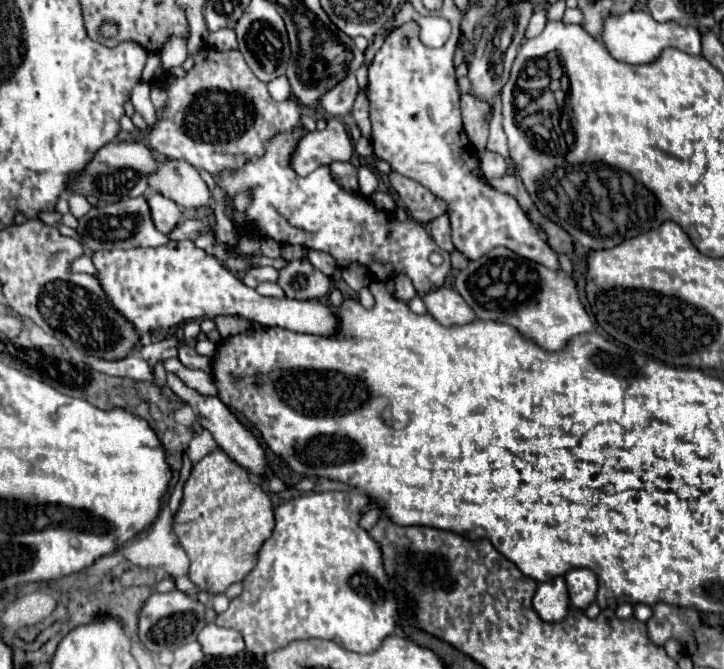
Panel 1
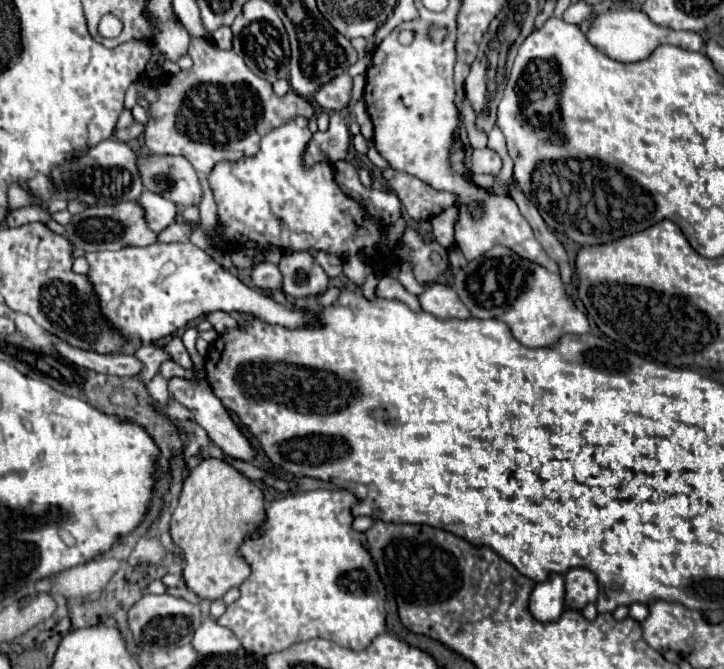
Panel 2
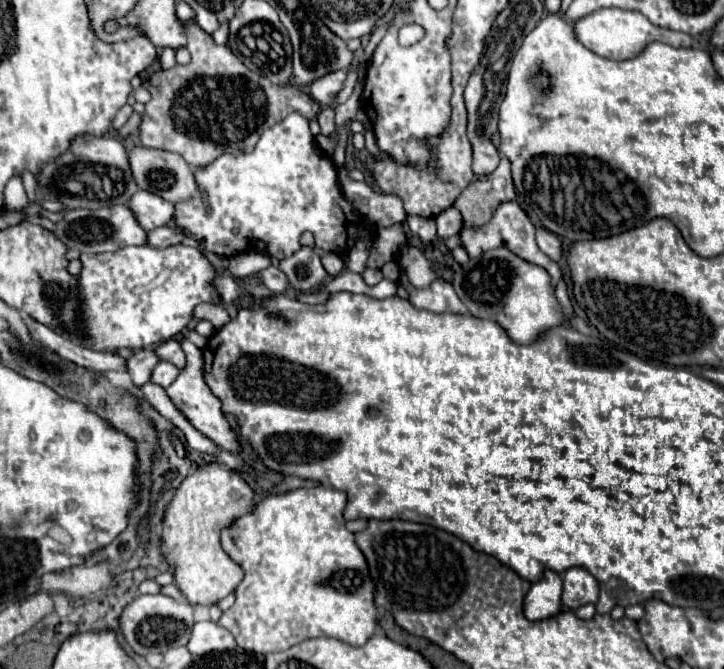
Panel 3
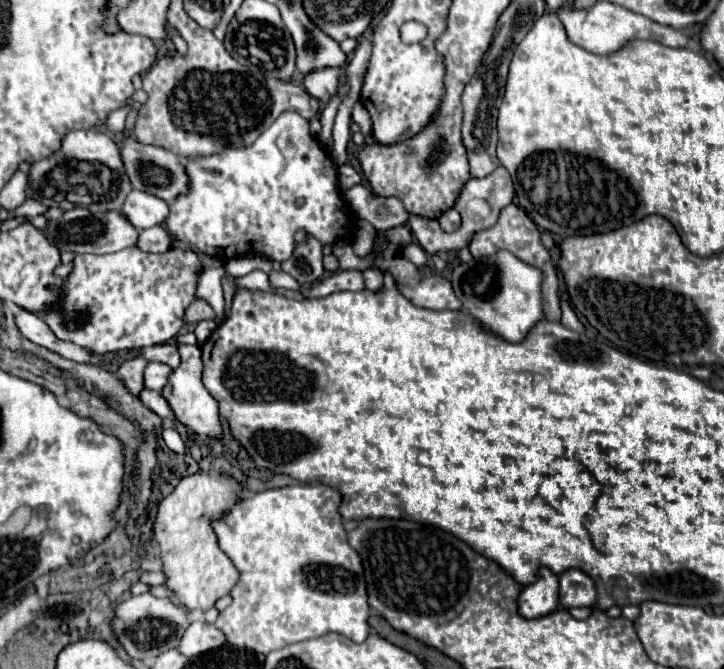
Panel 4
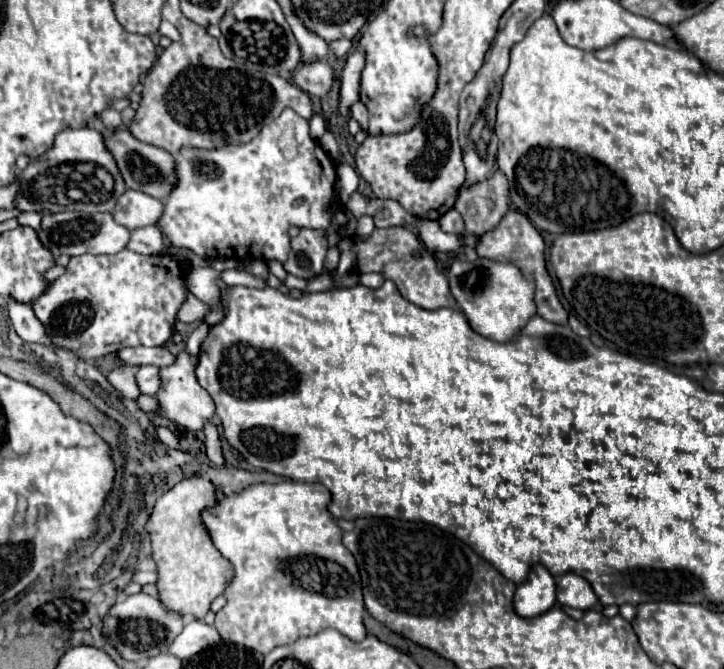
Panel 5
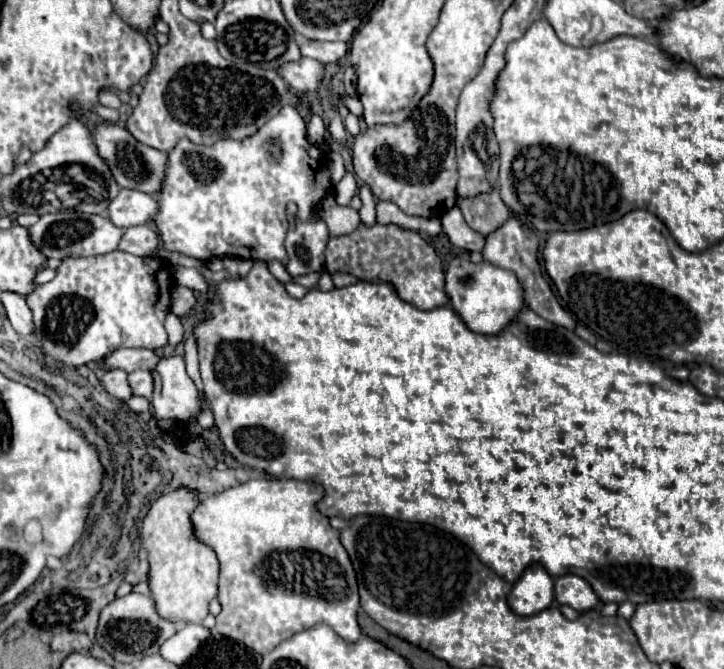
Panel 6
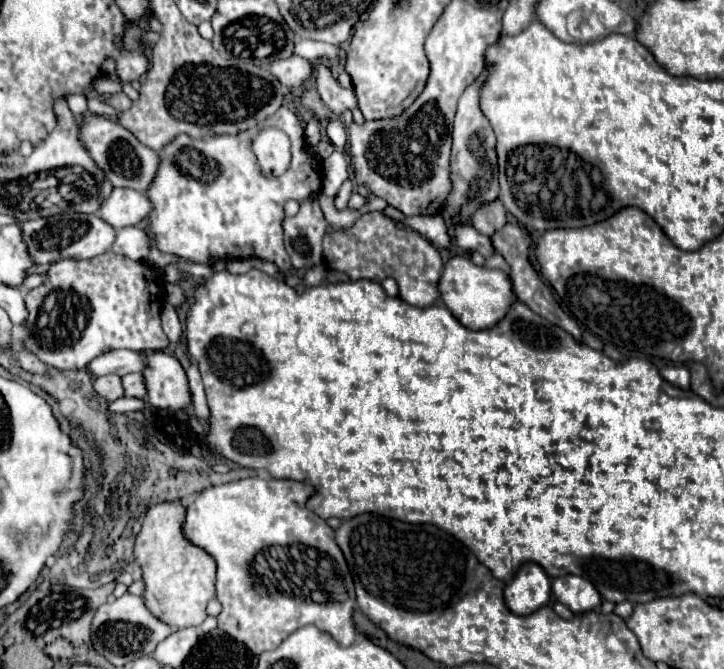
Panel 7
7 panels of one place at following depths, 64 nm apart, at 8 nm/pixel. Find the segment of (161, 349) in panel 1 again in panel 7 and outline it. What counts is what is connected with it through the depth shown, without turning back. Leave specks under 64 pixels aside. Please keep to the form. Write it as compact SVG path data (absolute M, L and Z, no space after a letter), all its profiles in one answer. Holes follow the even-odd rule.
M108 374L108 376L100 376L94 380L94 390L108 402L118 400L120 396L124 396L124 388L120 382L120 376Z

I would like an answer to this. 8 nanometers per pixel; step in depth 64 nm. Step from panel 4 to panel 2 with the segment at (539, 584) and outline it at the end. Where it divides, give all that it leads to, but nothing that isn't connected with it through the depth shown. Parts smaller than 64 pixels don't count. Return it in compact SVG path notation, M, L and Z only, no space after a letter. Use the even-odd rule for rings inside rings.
M550 574L548 580L534 586L528 608L532 616L540 622L558 620L564 612L564 578L560 574Z

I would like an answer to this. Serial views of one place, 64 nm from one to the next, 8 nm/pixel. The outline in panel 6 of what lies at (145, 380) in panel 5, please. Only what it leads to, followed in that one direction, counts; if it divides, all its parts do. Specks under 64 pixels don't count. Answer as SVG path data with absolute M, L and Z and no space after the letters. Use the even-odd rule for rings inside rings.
M136 370L128 374L128 384L134 396L144 396L144 398L152 396L152 374L148 370Z

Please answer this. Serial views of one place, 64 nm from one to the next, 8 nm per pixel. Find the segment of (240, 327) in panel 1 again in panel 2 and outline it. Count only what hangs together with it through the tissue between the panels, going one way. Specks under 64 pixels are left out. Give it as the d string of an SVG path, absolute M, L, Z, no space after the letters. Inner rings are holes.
M220 310L206 314L206 320L208 320L208 322L214 326L214 330L220 332L220 334L222 334L226 328L236 326L236 320L234 320L228 312L220 312Z

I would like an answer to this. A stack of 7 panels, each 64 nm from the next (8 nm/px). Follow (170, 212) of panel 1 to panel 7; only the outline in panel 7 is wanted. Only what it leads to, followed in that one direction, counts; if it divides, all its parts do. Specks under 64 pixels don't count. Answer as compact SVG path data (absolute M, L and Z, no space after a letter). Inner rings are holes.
M114 188L112 196L100 204L98 216L108 222L112 228L136 226L148 216L152 204L142 192L132 192L132 188Z

